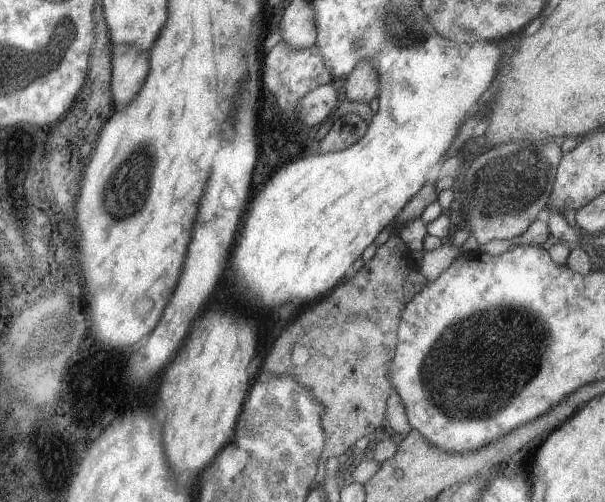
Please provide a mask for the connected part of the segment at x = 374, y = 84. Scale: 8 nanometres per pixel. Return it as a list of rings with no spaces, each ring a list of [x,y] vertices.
[[[370,61],[358,64],[340,84],[345,87],[348,101],[369,104],[379,95],[381,85],[378,73]]]

